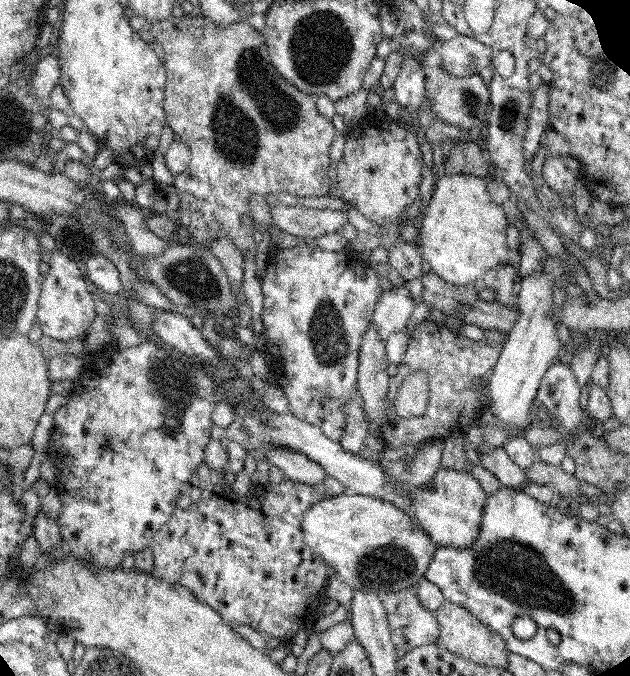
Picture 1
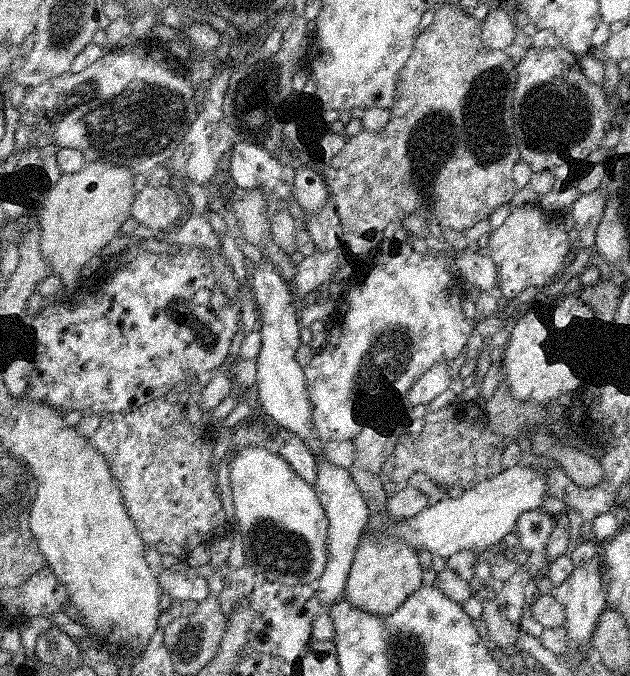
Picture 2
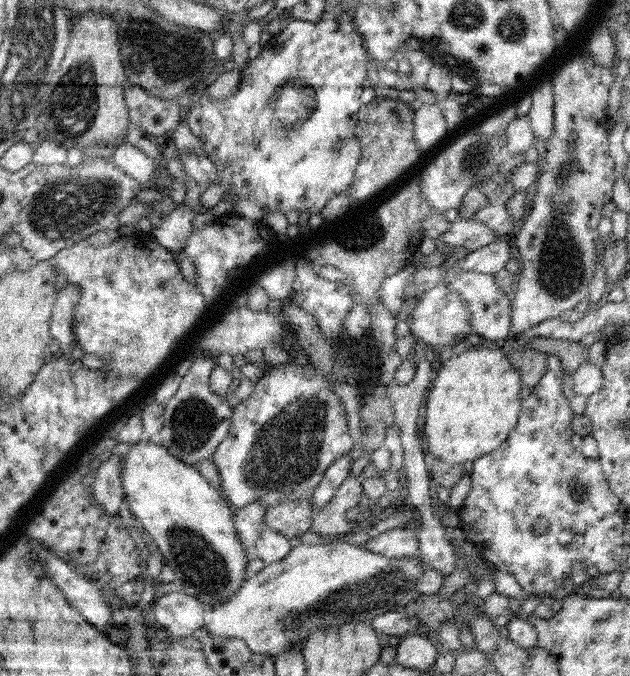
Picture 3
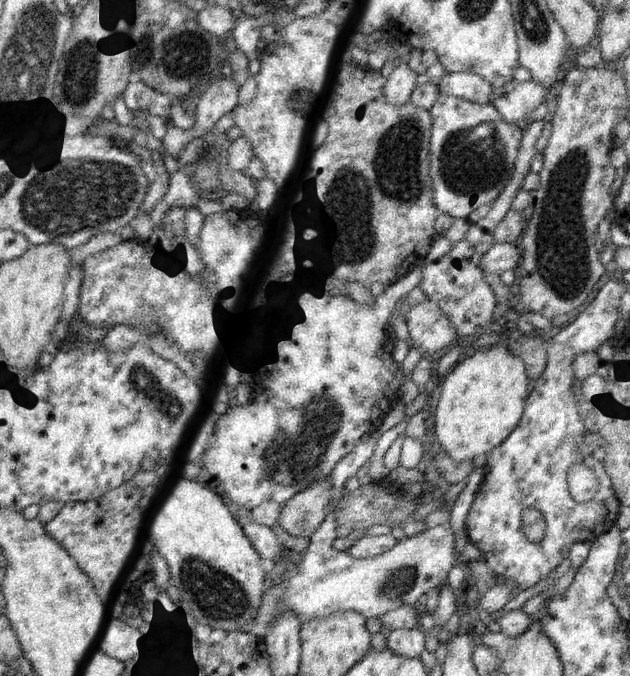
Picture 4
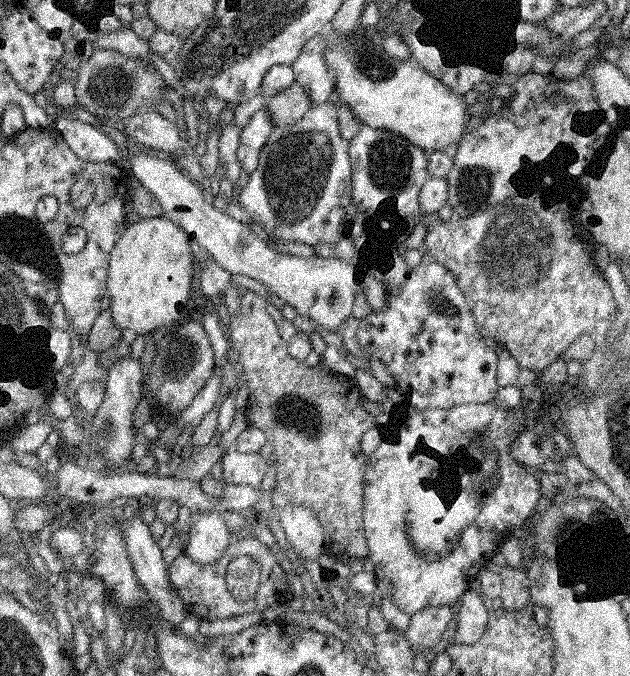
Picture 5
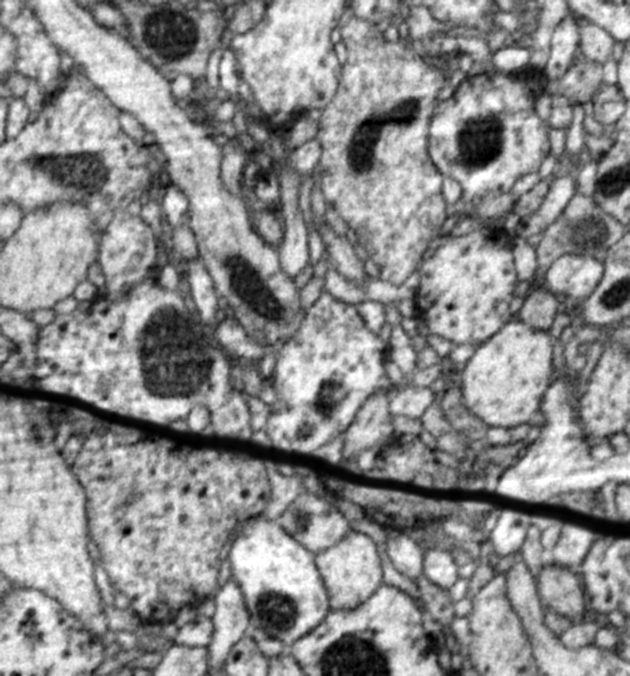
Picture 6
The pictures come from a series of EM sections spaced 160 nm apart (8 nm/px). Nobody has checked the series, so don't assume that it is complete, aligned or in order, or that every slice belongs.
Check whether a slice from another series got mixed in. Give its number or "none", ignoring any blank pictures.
none

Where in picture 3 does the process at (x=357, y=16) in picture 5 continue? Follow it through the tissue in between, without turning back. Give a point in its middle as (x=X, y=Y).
(x=181, y=615)

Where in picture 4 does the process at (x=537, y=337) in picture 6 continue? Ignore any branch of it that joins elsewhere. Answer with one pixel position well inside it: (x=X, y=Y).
(x=481, y=402)

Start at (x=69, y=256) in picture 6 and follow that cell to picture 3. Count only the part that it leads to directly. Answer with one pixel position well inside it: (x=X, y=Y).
(x=16, y=324)

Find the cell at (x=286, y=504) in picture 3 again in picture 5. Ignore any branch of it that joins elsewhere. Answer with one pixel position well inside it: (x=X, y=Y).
(x=288, y=105)

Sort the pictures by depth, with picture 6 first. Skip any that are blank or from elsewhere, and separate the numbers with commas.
6, 1, 2, 4, 3, 5

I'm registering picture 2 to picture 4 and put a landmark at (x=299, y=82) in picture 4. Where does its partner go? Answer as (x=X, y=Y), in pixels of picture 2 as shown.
(x=345, y=17)

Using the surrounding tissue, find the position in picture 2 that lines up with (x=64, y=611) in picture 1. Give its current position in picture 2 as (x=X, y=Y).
(x=12, y=402)

